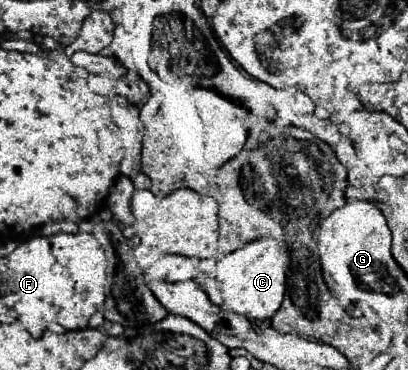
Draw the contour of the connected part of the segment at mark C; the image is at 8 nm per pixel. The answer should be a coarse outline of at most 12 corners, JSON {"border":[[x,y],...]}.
{"border":[[269,237],[219,255],[225,307],[271,317],[287,294],[290,257]]}

